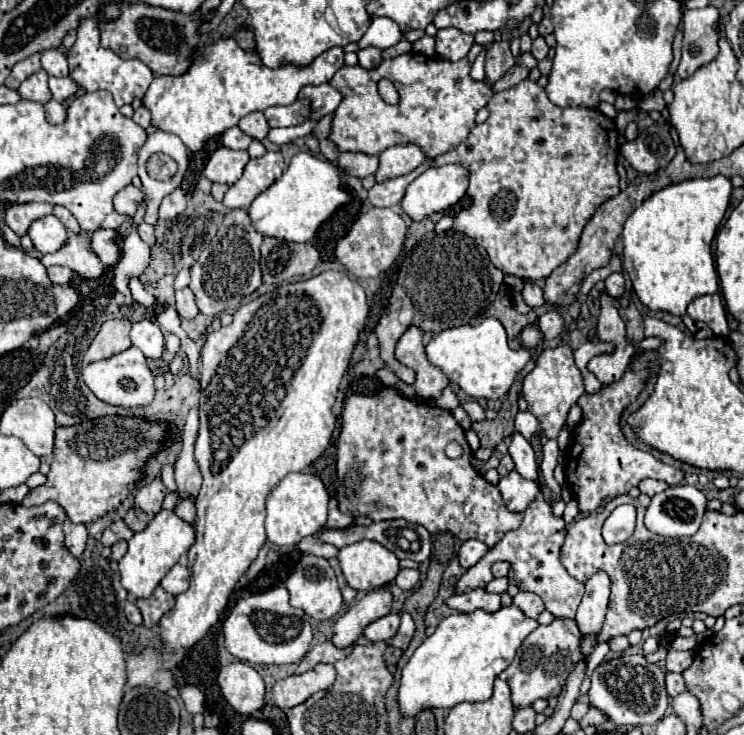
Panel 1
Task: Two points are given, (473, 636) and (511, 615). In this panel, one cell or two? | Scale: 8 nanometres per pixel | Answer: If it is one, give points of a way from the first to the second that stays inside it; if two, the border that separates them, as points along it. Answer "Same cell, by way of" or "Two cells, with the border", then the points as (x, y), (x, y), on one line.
Same cell, by way of (493, 632)

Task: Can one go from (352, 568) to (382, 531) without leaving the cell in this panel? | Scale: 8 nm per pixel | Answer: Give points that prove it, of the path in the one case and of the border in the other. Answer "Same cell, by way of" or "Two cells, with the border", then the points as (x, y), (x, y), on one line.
Two cells, with the border (337, 550), (361, 540), (372, 540), (379, 542), (387, 550), (391, 550), (400, 559)

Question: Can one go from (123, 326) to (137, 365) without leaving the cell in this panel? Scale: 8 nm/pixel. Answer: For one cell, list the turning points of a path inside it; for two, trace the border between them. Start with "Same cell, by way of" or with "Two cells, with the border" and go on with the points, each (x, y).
Two cells, with the border (82, 367), (99, 360), (106, 360), (111, 358), (111, 356), (116, 356), (129, 349), (132, 345)

